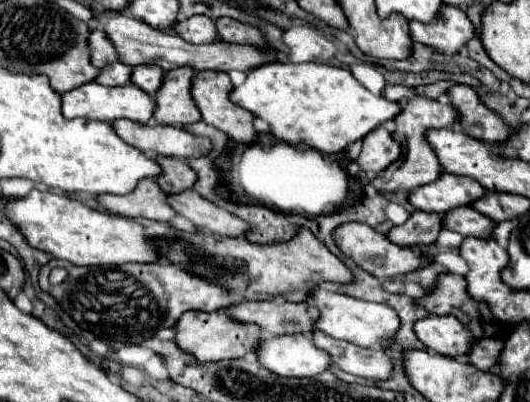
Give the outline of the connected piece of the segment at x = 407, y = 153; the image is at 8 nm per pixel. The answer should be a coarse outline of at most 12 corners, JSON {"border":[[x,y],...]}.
{"border":[[402,98],[392,138],[402,156],[370,180],[378,192],[410,192],[442,174],[426,128],[456,122],[452,106]]}

